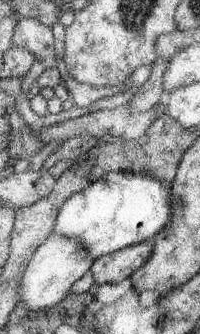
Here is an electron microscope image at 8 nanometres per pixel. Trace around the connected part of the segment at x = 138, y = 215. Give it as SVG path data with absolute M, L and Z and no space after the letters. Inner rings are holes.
M109 172L64 202L57 215L53 233L74 238L94 259L100 258L116 250L152 240L172 221L174 198L171 185L163 184L157 177L146 172Z

